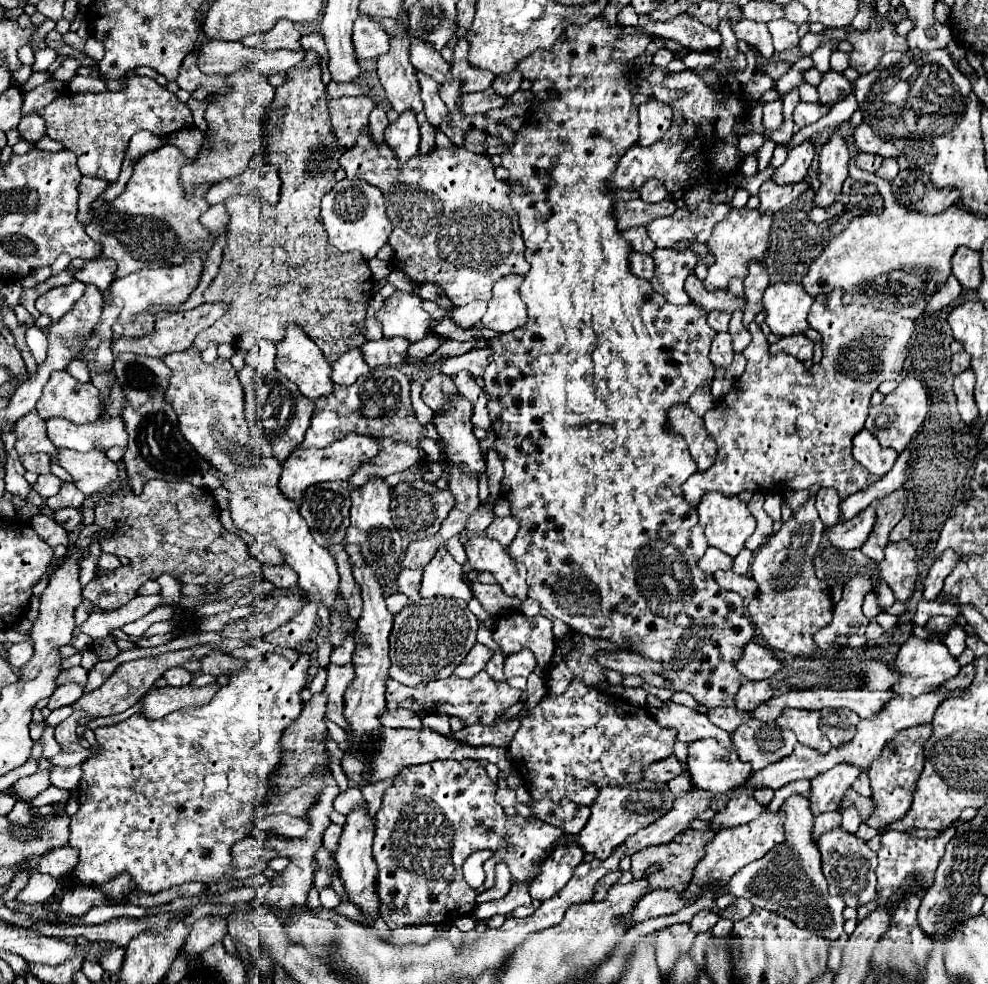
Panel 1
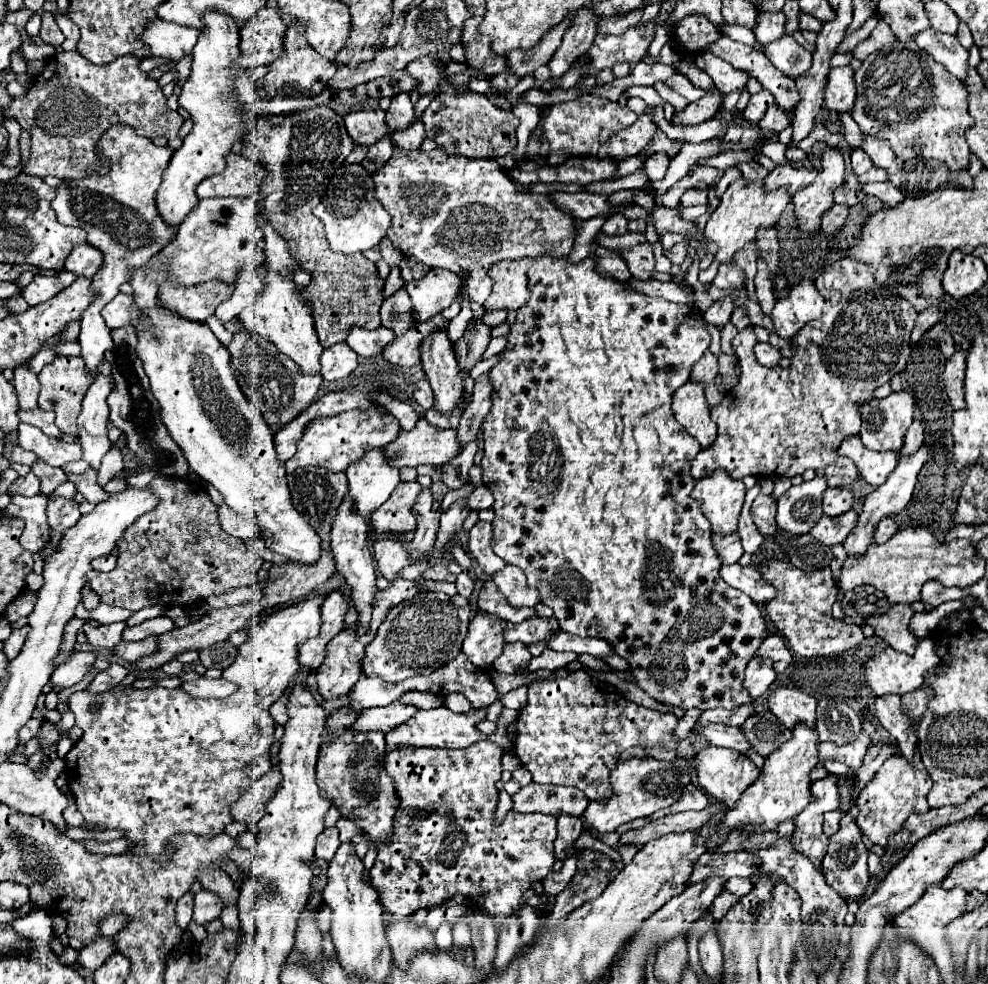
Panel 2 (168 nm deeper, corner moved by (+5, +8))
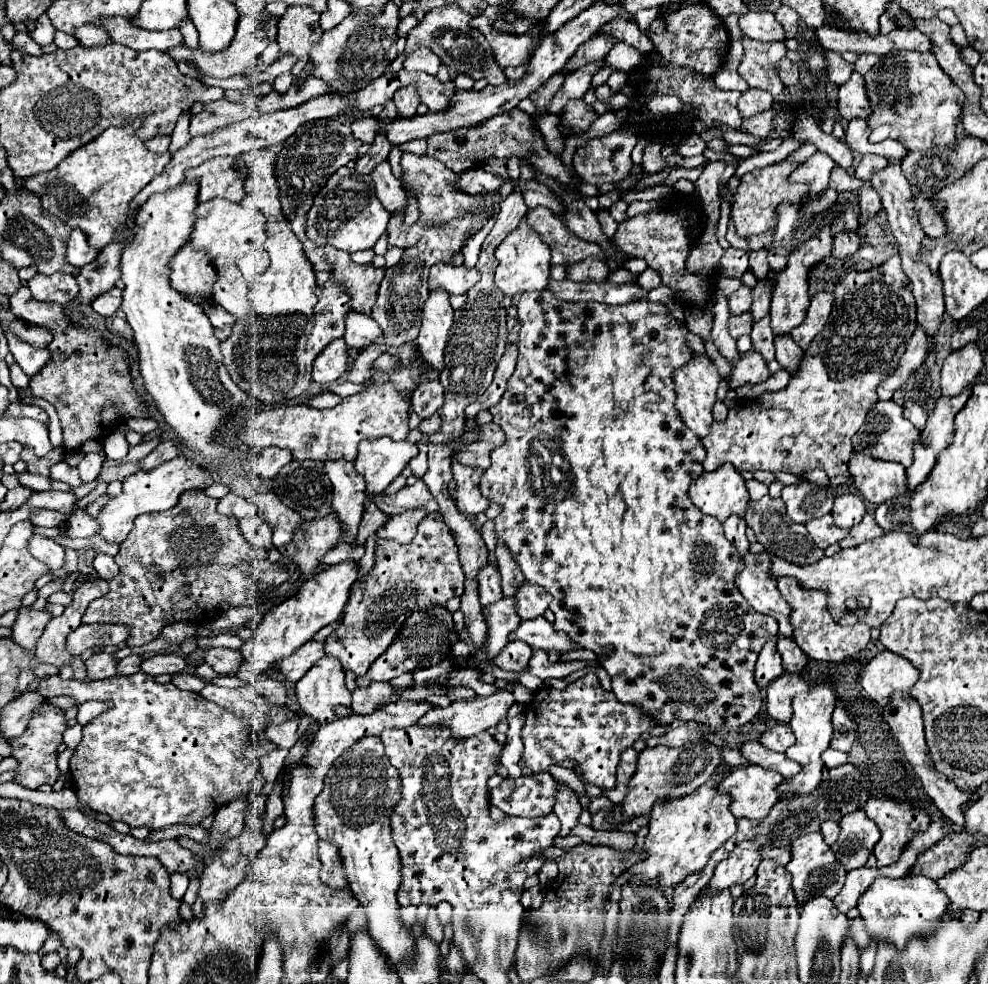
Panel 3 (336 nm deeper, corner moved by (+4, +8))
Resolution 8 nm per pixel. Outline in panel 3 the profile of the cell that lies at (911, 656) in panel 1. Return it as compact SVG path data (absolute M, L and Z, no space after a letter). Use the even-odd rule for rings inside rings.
M881 651L867 663L861 675L861 685L873 701L887 705L891 701L891 693L911 691L917 677L919 671L905 657Z

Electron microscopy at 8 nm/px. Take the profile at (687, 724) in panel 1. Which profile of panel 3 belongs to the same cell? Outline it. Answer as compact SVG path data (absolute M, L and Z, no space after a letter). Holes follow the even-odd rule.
M745 741L739 745L739 751L743 757L753 761L755 765L761 765L765 769L773 769L773 771L781 773L783 777L793 777L801 769L799 763L787 759L783 753L775 753L775 751L767 749L759 741Z

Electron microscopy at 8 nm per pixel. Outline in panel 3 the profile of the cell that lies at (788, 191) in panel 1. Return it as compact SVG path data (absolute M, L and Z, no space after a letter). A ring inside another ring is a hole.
M817 151L811 159L807 159L807 163L799 165L795 169L795 173L791 173L789 181L791 183L805 183L805 185L809 185L809 193L819 193L819 191L827 189L829 173L833 167L835 167L835 163L831 161L831 157Z

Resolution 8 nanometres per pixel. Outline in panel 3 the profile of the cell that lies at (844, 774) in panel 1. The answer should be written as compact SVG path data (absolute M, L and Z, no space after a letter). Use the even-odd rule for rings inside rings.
M819 831L803 835L801 839L795 839L791 843L789 851L791 851L791 861L785 865L785 869L793 875L793 891L795 891L799 905L815 895L827 895L833 899L841 891L847 871L843 869L843 865L839 861L835 861L833 851L823 841L823 835Z

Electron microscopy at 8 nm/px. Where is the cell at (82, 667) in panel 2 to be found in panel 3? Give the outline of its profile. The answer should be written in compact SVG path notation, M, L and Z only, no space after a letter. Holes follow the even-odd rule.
M97 653L93 657L89 657L85 661L85 669L87 669L87 677L89 679L107 679L107 677L113 677L117 675L117 669L115 669L115 661L113 661L113 655L109 653Z

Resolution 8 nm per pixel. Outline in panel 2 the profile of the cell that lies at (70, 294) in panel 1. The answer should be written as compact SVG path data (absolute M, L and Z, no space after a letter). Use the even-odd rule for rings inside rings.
M62 271L52 277L34 277L32 283L22 291L22 297L30 307L40 305L40 303L56 297L62 289L70 287L74 283L74 279L76 279L76 275L70 271Z

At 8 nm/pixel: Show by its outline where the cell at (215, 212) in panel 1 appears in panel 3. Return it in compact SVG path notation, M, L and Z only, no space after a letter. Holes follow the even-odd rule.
M245 189L245 196L239 203L217 197L197 205L197 225L191 233L191 245L199 251L205 251L217 269L227 269L229 265L237 263L237 259L249 255L253 249L263 247L267 239L263 217L265 213L259 209L257 201L249 193L251 189Z

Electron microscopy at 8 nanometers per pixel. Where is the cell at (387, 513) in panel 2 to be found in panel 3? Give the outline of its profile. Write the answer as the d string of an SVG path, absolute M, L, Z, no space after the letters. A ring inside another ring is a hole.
M369 501L369 503L365 505L363 523L359 525L359 537L357 537L357 543L359 543L359 545L365 543L365 541L379 529L379 525L387 523L387 519L389 519L389 515L383 513L373 501Z

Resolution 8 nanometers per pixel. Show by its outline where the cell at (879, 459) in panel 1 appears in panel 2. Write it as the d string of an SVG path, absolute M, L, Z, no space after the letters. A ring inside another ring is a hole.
M858 435L842 441L838 453L842 457L852 459L854 465L858 467L858 473L872 487L880 487L886 481L888 473L892 473L896 469L896 455L894 453L870 451L862 445L862 441L858 441Z

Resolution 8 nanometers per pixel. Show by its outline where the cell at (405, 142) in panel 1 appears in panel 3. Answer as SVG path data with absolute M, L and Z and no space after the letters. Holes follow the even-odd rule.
M407 85L407 87L397 89L395 95L393 95L393 101L395 101L397 113L401 117L413 117L415 111L417 111L417 105L421 103L421 99L417 95L417 89L413 85Z

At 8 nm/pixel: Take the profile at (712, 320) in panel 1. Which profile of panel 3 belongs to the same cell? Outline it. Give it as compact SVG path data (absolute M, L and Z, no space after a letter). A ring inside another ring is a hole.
M743 285L741 289L737 289L733 295L729 295L729 311L731 315L739 315L749 311L751 307L751 291Z

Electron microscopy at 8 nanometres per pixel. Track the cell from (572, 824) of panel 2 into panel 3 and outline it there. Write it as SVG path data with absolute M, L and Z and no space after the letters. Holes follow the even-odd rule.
M563 785L563 789L559 789L559 795L557 795L557 803L555 803L555 815L559 817L561 821L561 831L559 835L565 837L567 833L571 833L571 829L579 823L579 815L581 815L581 805L577 801L577 793L569 787Z

